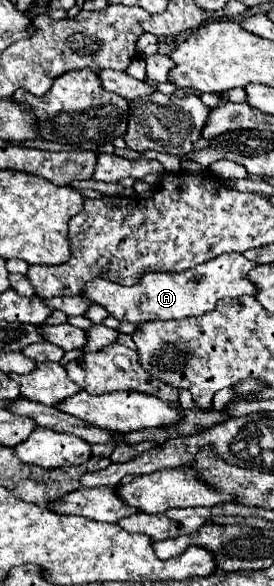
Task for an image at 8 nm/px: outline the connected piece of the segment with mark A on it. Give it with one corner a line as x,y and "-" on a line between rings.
224,253
204,265
182,273
146,273
136,285
120,285
108,279
96,279
86,285
84,297
102,305
112,317
130,323
146,323
154,319
186,319
212,311
218,299
256,295
256,285
248,281
248,271
256,263
248,261
242,253

